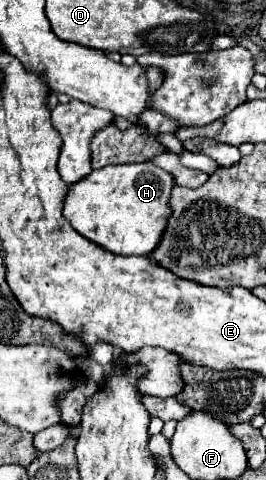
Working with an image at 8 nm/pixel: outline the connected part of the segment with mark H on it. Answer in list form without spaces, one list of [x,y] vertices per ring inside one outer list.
[[[153,163],[107,165],[69,187],[63,217],[77,233],[115,255],[149,255],[169,219],[173,177]]]

